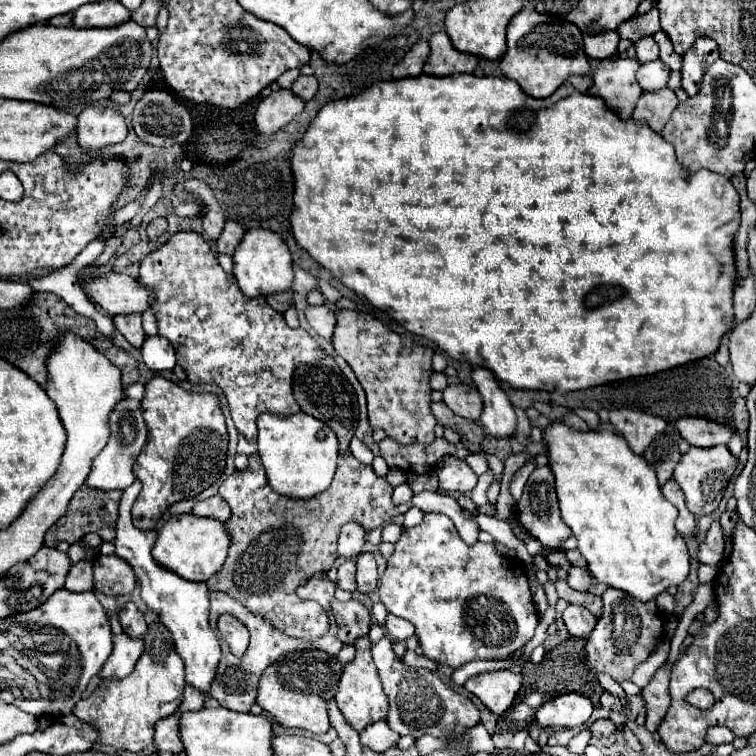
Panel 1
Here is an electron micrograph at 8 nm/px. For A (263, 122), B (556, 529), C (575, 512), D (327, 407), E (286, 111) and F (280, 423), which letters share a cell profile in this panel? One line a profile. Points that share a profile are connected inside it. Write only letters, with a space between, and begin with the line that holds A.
A E
B
C
D
F

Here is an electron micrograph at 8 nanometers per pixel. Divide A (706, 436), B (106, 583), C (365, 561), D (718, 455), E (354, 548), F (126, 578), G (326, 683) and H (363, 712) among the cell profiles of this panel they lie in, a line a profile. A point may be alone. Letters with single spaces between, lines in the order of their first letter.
A
B F
C
D
E
G
H

